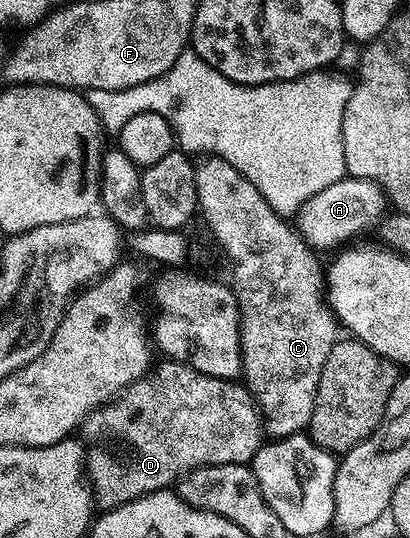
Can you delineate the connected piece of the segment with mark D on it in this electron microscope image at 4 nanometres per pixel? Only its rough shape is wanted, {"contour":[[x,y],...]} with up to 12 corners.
{"contour":[[164,360],[103,407],[112,510],[251,463],[247,386]]}

